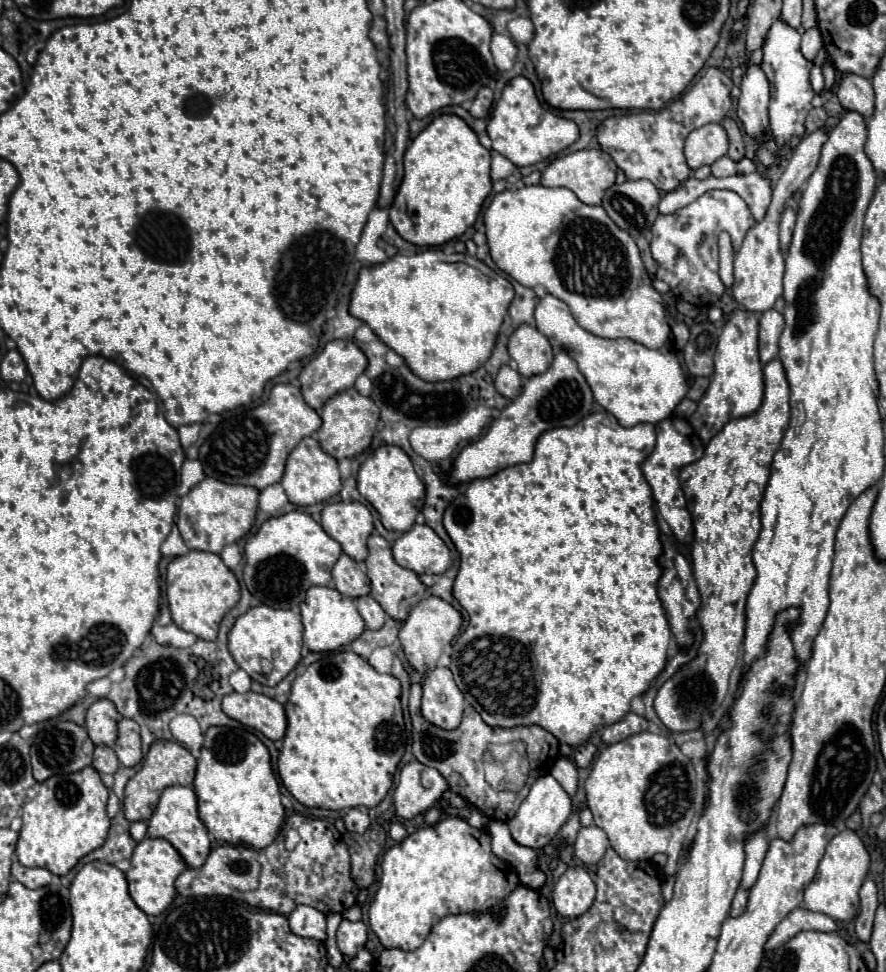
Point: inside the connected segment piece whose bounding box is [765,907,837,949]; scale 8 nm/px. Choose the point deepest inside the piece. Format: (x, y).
(801, 918)

